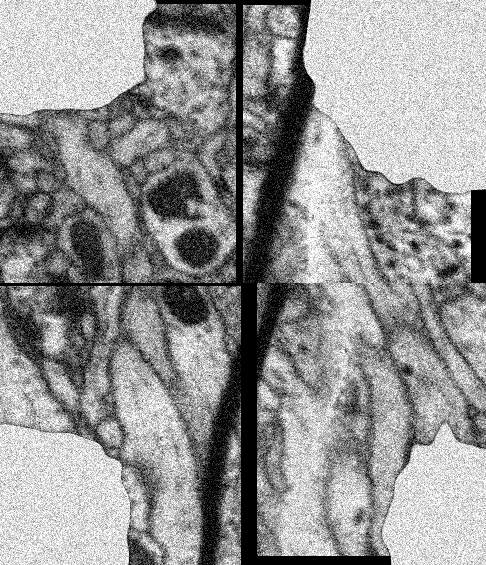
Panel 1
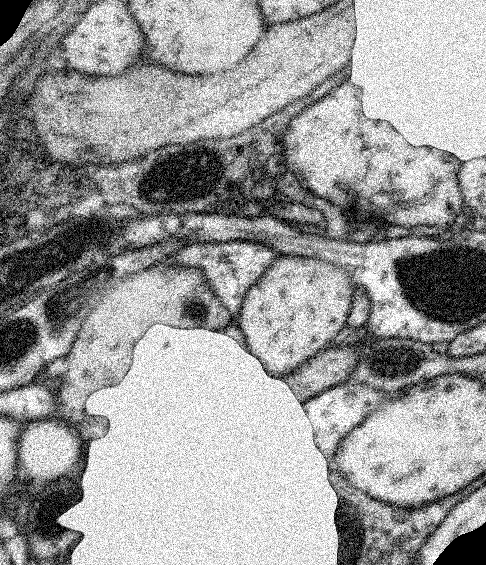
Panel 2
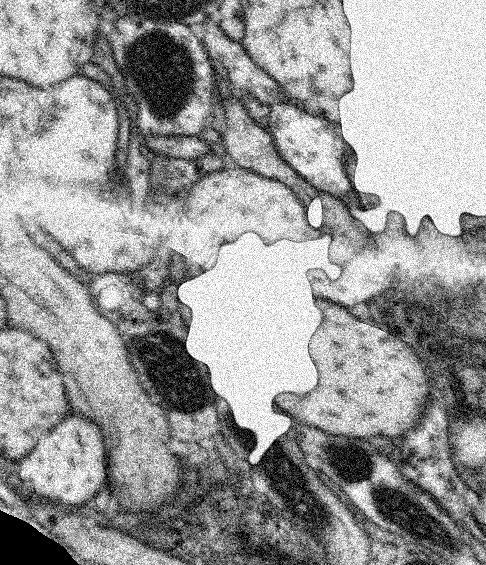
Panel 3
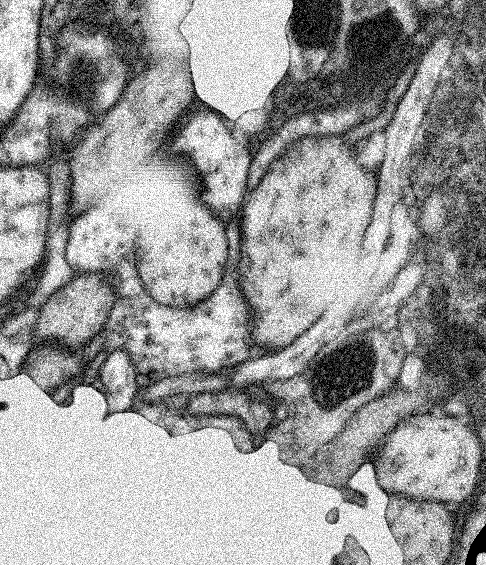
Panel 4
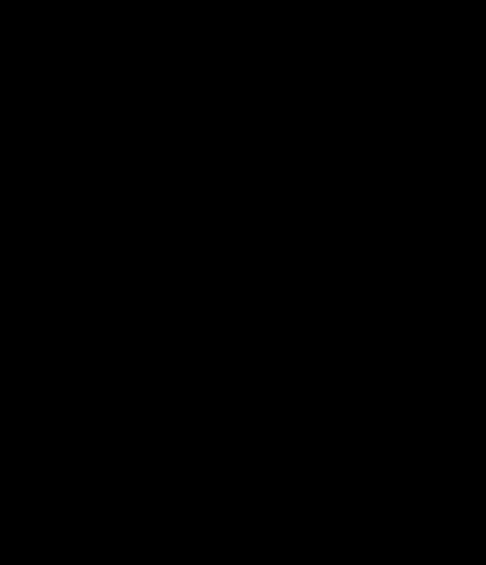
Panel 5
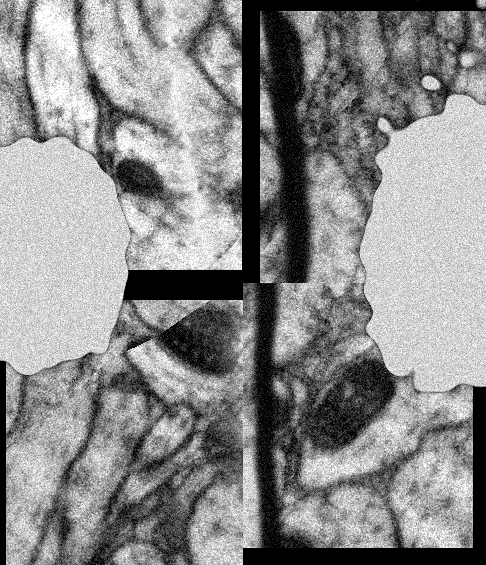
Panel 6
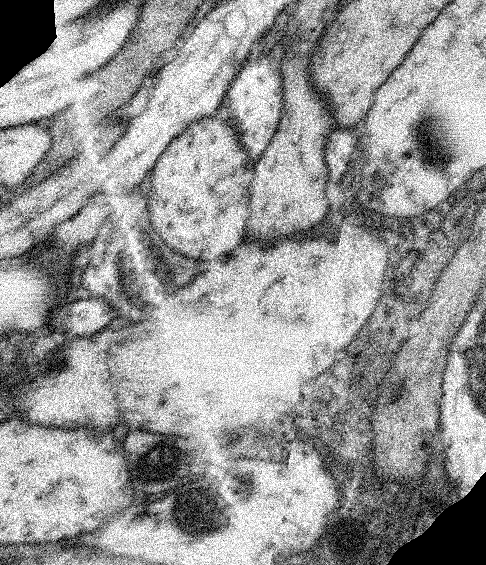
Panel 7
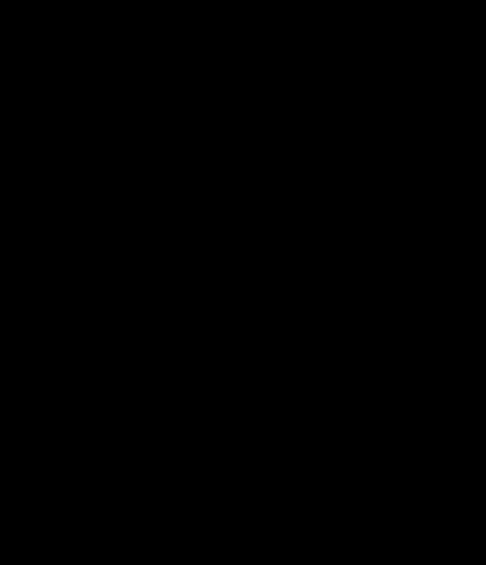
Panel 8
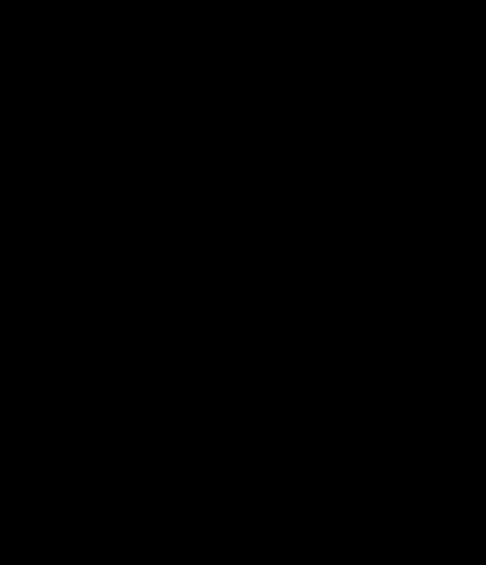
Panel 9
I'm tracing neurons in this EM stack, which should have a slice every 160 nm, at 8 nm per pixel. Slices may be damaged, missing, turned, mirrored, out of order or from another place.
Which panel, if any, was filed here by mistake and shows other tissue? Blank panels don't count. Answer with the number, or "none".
1

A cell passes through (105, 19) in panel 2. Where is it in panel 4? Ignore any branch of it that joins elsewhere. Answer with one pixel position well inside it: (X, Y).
(425, 458)

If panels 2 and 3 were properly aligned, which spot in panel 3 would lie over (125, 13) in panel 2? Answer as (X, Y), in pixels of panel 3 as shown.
(39, 469)

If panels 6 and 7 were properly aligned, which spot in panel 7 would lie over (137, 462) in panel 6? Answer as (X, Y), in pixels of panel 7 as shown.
(23, 325)

